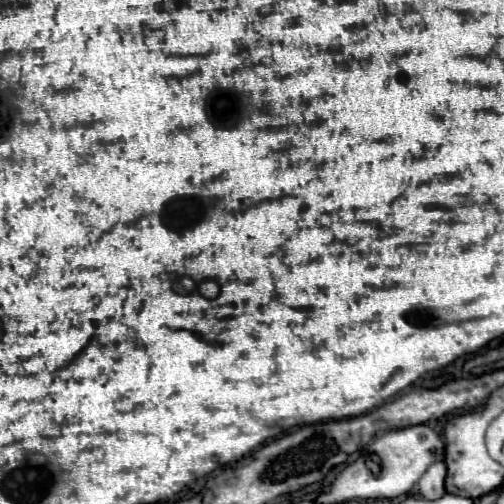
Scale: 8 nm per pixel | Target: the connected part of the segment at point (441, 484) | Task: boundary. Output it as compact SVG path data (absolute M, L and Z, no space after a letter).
M435 463L419 481L423 499L439 499L445 495L445 463Z

